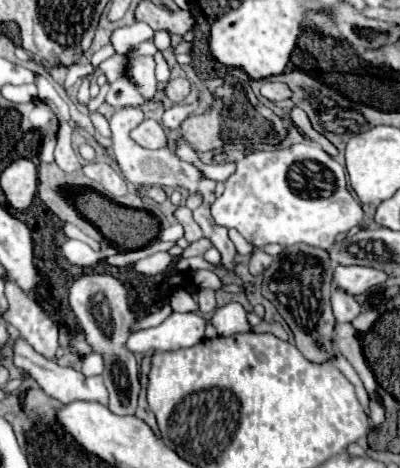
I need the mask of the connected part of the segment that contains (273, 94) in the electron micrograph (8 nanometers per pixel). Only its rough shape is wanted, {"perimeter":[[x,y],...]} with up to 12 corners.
{"perimeter":[[265,80],[261,94],[271,102],[291,98],[289,86]]}

